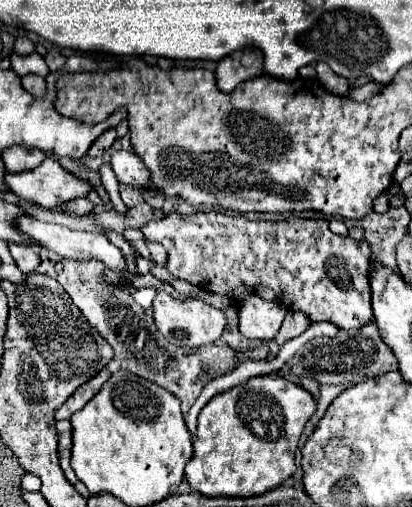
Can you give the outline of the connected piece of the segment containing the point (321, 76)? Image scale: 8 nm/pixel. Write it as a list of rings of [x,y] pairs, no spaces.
[[[317,62],[315,66],[319,83],[328,91],[338,96],[347,95],[350,86],[346,78],[337,76],[331,72],[331,68],[325,62]]]

